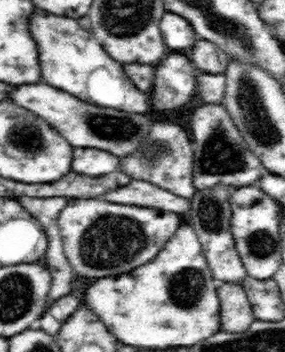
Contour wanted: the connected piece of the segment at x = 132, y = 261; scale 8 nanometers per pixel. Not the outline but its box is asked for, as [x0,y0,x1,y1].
[58,199,181,277]

